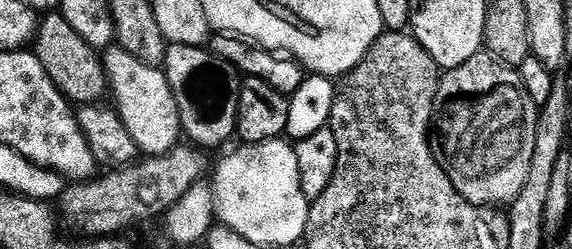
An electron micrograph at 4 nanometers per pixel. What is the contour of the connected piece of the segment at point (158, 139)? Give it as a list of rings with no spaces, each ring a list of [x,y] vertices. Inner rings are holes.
[[[116,44],[104,51],[103,67],[111,98],[113,94],[112,105],[127,132],[131,132],[131,140],[135,140],[142,155],[166,154],[182,141],[179,108],[175,104],[175,96],[171,92],[171,84],[164,69],[143,64],[143,60],[135,60],[131,52]]]

